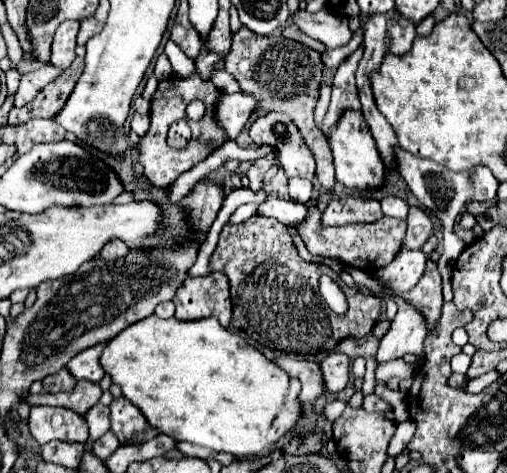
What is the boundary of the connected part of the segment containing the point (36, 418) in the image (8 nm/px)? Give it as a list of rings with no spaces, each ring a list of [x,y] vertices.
[[[47,406],[31,408],[29,432],[39,444],[47,444],[51,440],[85,444],[89,438],[89,428],[83,416],[65,408]]]

